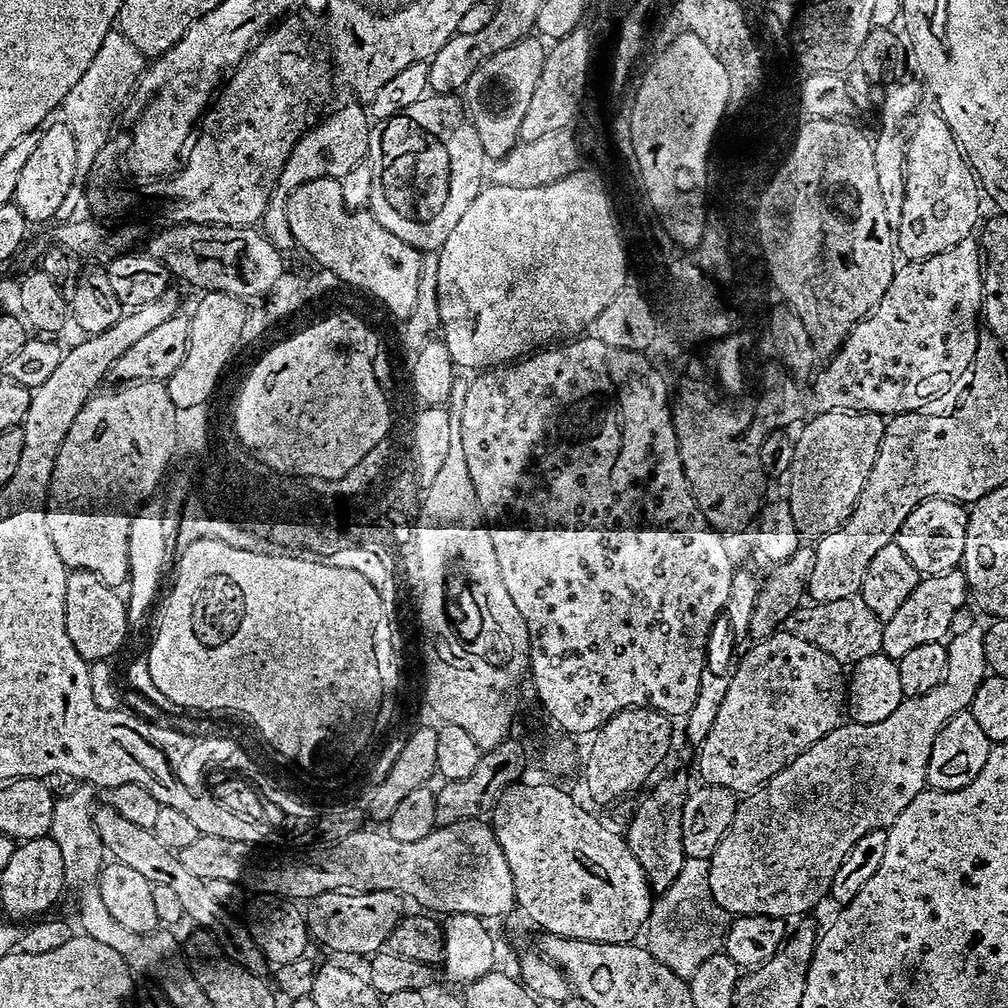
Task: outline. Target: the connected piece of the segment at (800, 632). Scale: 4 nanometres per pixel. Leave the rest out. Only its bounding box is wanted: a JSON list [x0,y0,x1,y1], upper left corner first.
[783,595,883,666]

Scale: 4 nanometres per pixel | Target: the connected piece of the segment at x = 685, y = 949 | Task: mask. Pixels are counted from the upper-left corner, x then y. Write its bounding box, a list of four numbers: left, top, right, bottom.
[646,862,722,978]

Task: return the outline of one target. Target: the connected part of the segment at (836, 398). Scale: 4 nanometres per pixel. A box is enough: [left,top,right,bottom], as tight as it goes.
[815,238,984,418]

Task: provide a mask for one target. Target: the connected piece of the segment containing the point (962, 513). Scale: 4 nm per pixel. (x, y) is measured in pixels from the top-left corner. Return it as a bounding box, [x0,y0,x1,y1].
[894,500,969,577]

